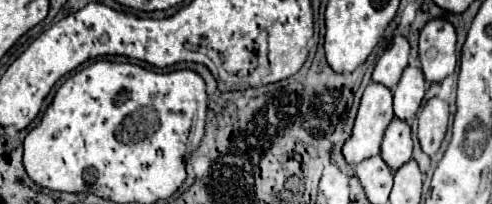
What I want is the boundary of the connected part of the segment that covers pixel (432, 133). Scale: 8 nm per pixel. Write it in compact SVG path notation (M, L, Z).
M431 98L419 114L417 136L423 152L433 156L439 150L447 134L447 126L449 126L449 104L441 98Z

